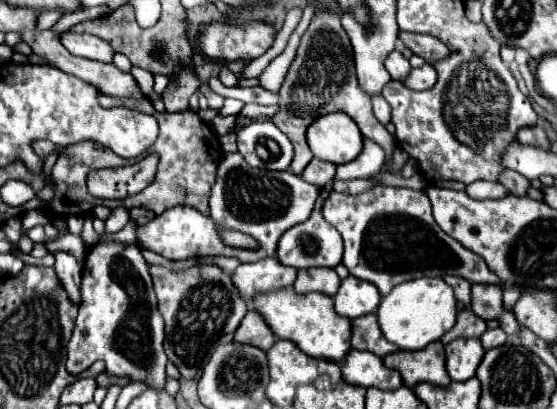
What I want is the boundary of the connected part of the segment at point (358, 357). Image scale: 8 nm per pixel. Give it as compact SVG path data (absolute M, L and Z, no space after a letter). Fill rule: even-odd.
M351 349L345 361L341 363L341 373L351 385L371 383L365 387L377 387L383 391L393 391L403 385L401 373L397 369L387 369L383 361L369 351Z

